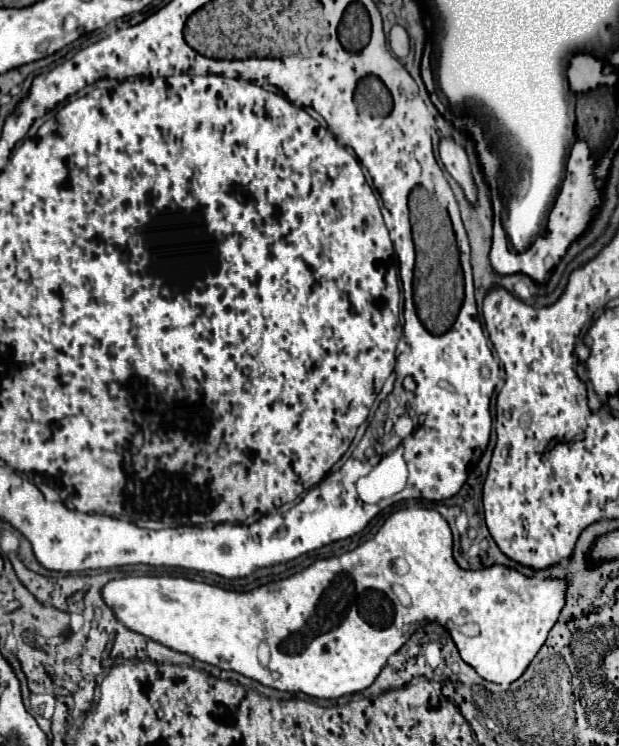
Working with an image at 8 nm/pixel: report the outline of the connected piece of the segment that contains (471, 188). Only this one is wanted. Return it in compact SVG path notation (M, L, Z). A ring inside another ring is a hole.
M441 138L439 140L439 158L441 158L445 170L461 186L467 202L477 204L477 186L471 176L471 166L469 166L465 148L461 144L457 144L453 138Z

